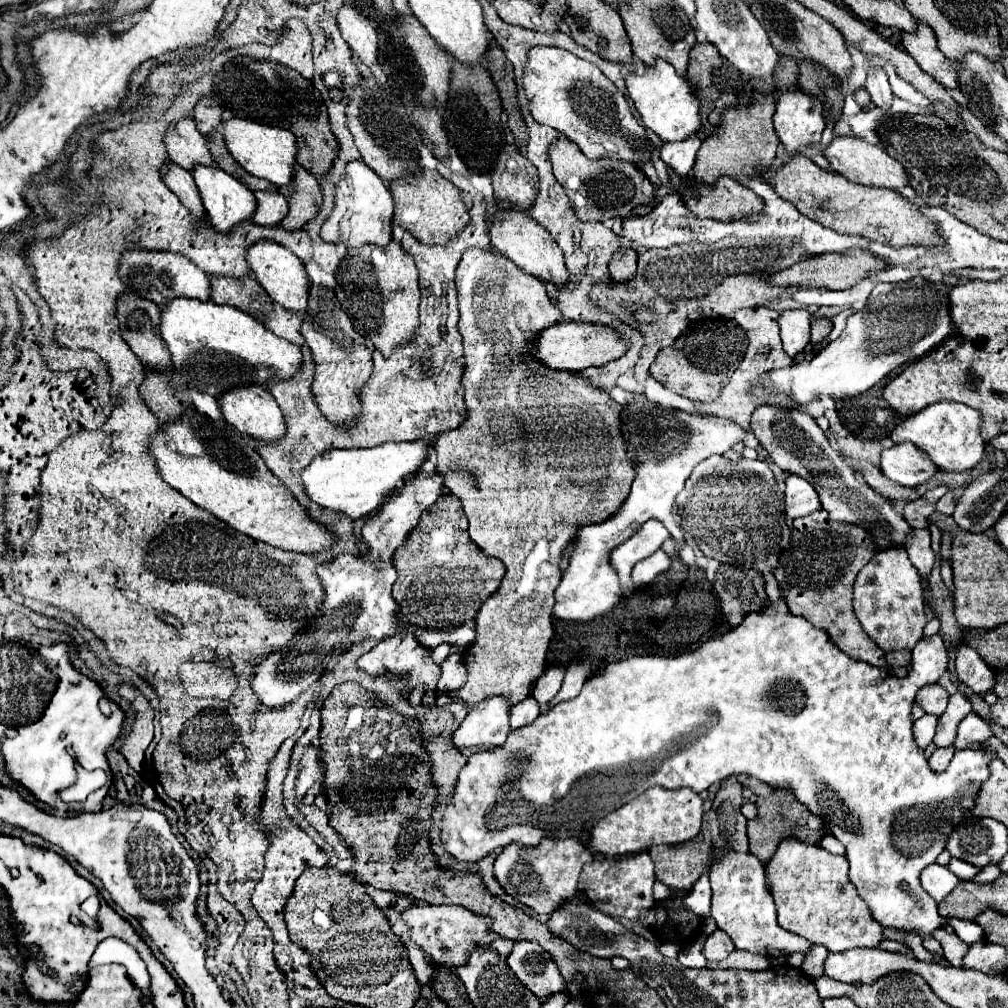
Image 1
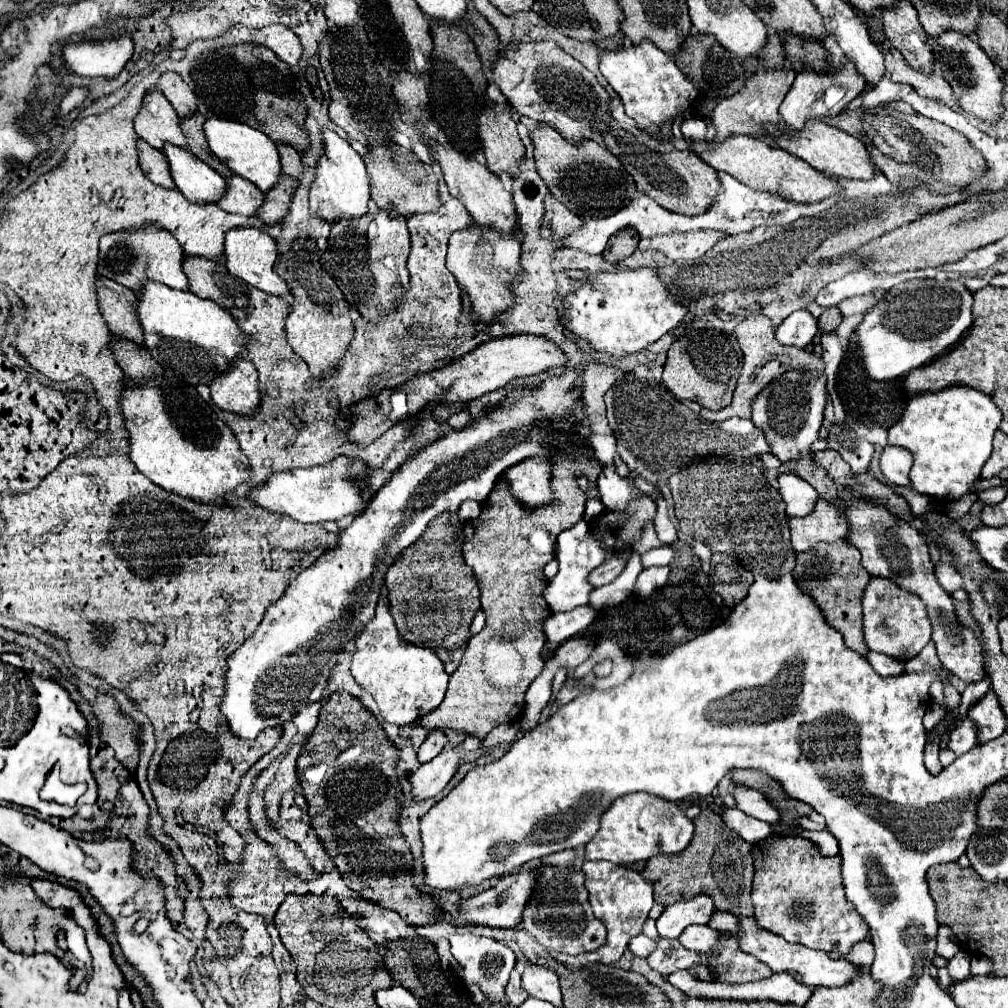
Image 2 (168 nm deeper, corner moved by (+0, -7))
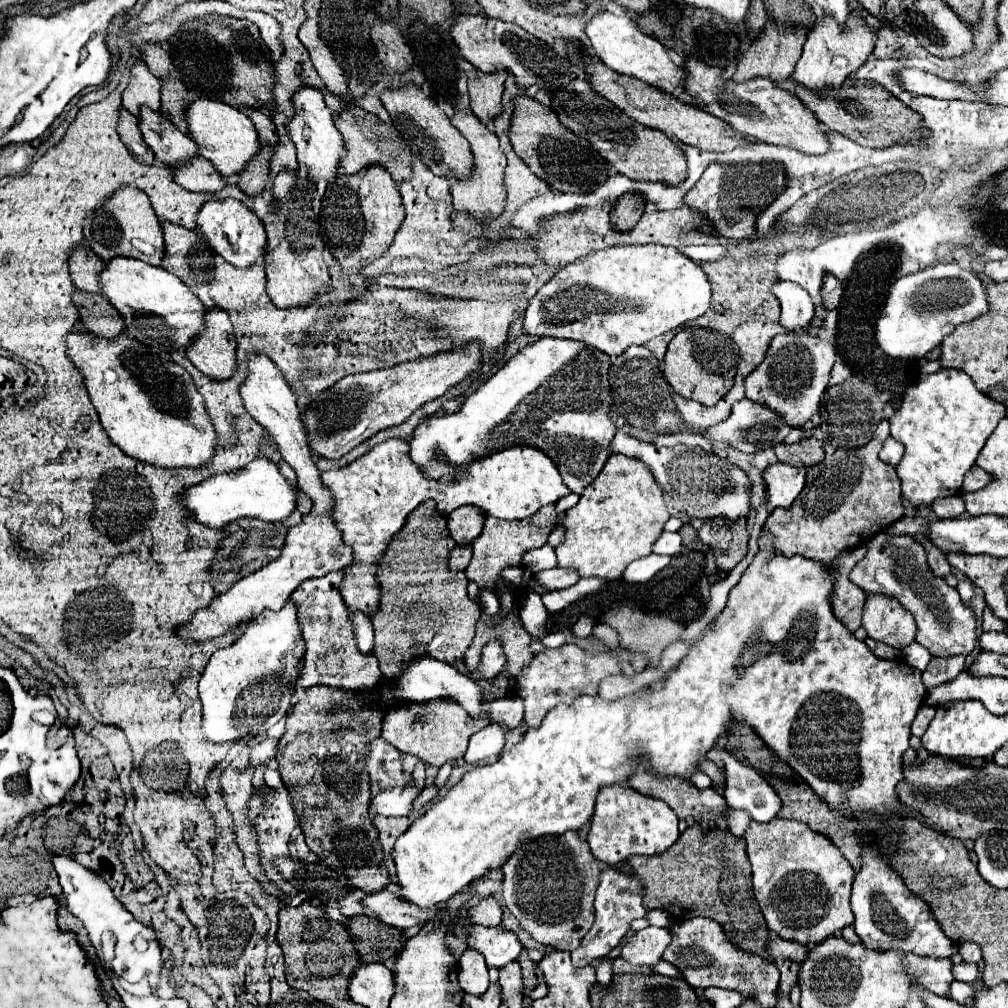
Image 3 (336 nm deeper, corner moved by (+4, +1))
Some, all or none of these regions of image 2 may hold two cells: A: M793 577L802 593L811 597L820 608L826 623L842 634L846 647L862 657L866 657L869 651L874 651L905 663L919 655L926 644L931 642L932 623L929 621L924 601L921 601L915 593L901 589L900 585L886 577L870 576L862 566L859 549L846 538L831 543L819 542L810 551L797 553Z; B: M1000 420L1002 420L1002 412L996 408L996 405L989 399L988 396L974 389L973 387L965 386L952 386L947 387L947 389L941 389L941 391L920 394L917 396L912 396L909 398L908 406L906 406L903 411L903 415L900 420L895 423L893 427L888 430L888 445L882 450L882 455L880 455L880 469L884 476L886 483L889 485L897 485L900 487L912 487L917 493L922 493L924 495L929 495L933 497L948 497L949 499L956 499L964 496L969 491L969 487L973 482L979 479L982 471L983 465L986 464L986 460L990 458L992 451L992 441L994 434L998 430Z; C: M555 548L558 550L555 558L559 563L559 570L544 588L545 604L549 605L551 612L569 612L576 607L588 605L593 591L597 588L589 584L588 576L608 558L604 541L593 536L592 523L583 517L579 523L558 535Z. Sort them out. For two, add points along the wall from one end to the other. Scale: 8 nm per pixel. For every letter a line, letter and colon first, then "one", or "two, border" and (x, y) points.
A: two, border (871, 576), (863, 589), (860, 600), (863, 641), (869, 650)
B: two, border (888, 444), (901, 446), (910, 452), (912, 462), (908, 476), (911, 485)
C: one

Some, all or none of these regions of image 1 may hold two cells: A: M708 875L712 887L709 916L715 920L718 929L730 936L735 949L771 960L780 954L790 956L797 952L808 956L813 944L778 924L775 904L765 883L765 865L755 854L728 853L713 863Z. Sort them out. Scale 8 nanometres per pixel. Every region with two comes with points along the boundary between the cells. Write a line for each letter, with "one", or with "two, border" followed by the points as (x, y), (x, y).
A: one

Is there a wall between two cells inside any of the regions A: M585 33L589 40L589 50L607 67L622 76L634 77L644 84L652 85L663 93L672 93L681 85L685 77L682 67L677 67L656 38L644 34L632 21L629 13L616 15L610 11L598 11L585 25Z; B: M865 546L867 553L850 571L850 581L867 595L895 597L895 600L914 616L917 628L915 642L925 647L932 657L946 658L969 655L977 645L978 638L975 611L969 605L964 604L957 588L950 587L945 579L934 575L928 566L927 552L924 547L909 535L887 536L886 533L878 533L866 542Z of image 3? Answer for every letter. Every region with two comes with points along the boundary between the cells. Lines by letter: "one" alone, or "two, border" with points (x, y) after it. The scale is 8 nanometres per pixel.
A: one
B: one

